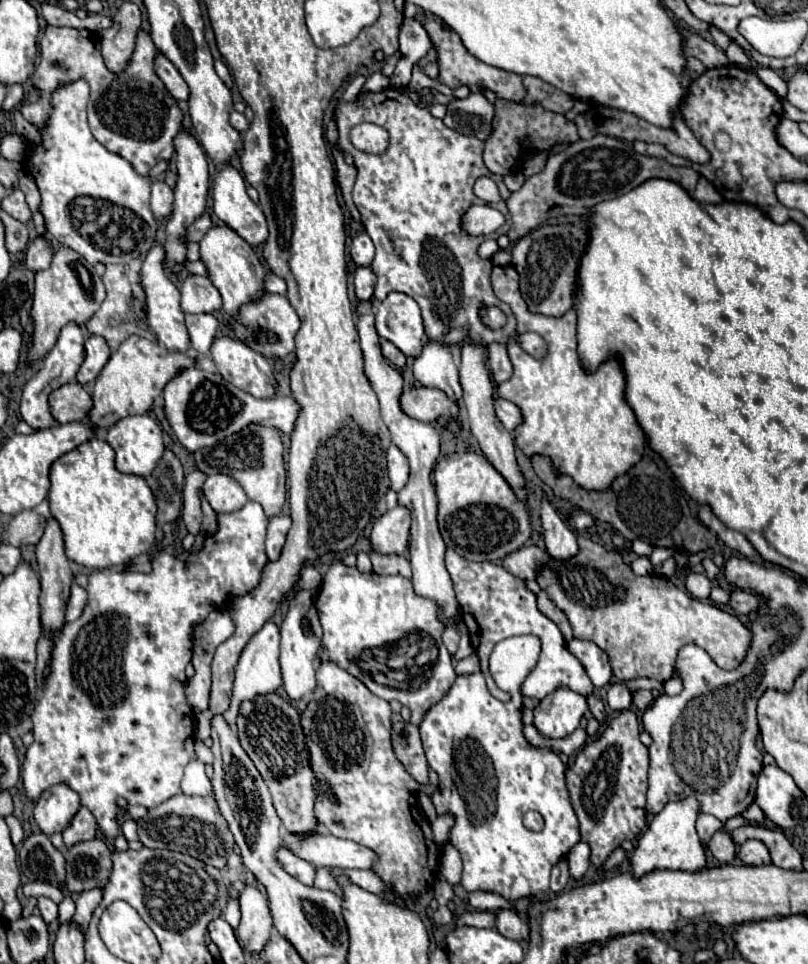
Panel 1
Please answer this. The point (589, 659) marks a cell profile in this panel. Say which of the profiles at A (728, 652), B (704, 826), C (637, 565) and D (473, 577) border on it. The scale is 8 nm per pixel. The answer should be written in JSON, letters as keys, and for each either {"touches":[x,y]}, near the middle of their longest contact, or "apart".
{"A":{"touches":[600,649]},"B":"apart","C":"apart","D":{"touches":[582,665]}}

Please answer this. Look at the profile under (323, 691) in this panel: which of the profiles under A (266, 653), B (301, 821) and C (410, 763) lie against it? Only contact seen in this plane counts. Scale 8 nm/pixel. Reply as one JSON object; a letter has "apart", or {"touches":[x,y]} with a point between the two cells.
{"A":"apart","B":{"touches":[311,770]},"C":{"touches":[399,759]}}

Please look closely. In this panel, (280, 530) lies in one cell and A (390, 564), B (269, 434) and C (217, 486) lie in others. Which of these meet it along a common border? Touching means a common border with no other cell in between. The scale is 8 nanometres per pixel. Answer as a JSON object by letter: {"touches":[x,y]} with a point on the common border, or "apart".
{"A":"apart","B":{"touches":[276,514]},"C":"apart"}

